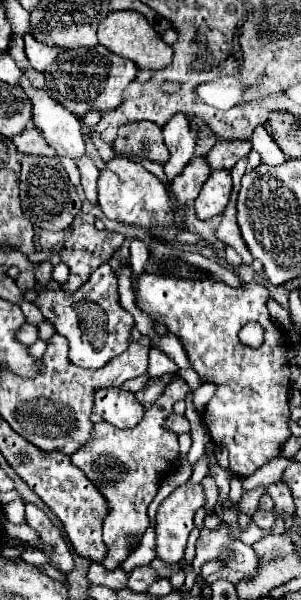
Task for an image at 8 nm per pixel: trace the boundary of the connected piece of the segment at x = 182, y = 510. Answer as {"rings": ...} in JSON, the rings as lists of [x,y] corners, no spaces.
{"rings":[[[185,482],[165,498],[157,510],[157,558],[179,564],[185,554],[187,538],[193,530],[193,516],[205,504],[201,484]]]}

